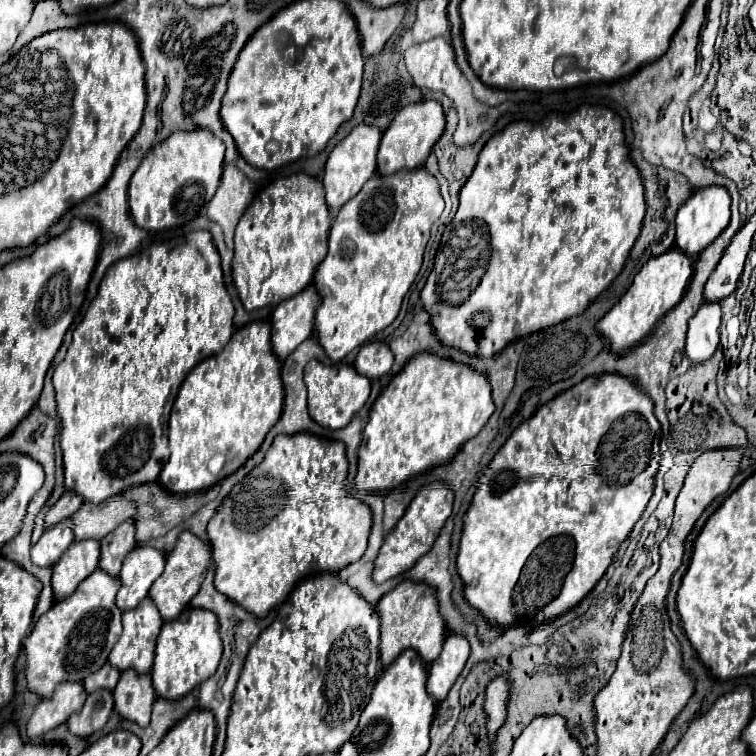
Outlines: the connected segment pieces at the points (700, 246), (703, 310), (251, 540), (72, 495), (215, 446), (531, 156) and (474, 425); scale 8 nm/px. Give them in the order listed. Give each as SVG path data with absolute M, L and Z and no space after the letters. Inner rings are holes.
M709 185L709 187L701 187L695 189L693 195L679 207L677 213L677 237L675 237L675 245L687 253L689 257L699 255L707 245L711 245L721 231L729 225L731 219L731 195L725 187L719 185Z
M705 301L695 317L691 319L689 331L687 331L687 345L685 355L693 363L701 363L709 359L717 345L719 345L719 323L721 323L721 307L719 303Z
M311 433L275 437L265 459L231 489L207 525L215 561L215 589L255 617L265 617L273 607L287 601L293 585L311 571L313 563L321 571L337 573L359 561L367 549L373 515L363 501L347 491L345 481L347 457L341 441L321 439Z
M65 491L61 495L61 499L45 515L47 527L51 527L51 525L55 525L55 523L59 523L63 519L69 519L81 507L81 503L83 503L83 497L77 497L75 491Z
M253 321L239 327L227 347L203 359L185 377L169 421L171 457L159 483L171 493L197 493L237 471L263 443L283 411L281 363L271 351L271 325Z
M582 105L575 110L575 113L569 113L567 117L549 117L549 121L543 121L543 125L531 123L531 121L515 121L515 123L507 125L501 133L493 135L487 141L487 145L481 149L471 177L459 191L459 209L457 209L453 221L445 227L443 239L441 239L437 255L435 255L433 271L427 277L427 283L421 291L421 301L425 305L425 311L431 315L435 335L439 337L439 341L443 345L461 349L469 355L493 357L495 353L499 353L503 347L507 347L515 339L521 339L539 329L557 325L575 315L581 315L587 309L587 305L593 299L597 299L611 285L611 281L621 273L621 269L629 257L629 251L639 237L643 217L645 217L643 179L639 177L639 169L635 169L635 163L629 159L629 151L625 147L625 135L623 135L623 121L613 109L609 109L609 107L599 109L599 107L591 107L591 105ZM463 277L465 279L481 277L475 287L469 289L465 285L463 293L469 293L465 297L461 295Z
M431 351L411 357L387 389L375 399L363 429L355 487L387 493L429 467L447 463L465 441L489 421L495 405L487 377L469 365L435 357Z

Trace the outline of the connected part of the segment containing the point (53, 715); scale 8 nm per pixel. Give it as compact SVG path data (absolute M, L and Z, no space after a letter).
M67 681L55 687L55 693L47 699L41 699L37 709L33 711L27 723L27 735L31 739L55 729L57 725L65 723L71 713L79 711L85 703L85 689L79 681Z

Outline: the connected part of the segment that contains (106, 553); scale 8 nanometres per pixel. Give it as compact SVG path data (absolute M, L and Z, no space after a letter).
M125 521L121 523L115 531L111 531L107 537L101 539L101 559L99 567L107 571L109 575L117 577L121 571L121 563L125 555L135 549L135 521Z

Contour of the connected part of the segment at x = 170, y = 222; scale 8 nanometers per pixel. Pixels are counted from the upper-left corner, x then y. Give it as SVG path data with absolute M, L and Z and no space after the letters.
M209 129L179 131L155 145L129 181L129 211L135 225L145 231L161 231L195 219L219 187L223 155L223 141Z

